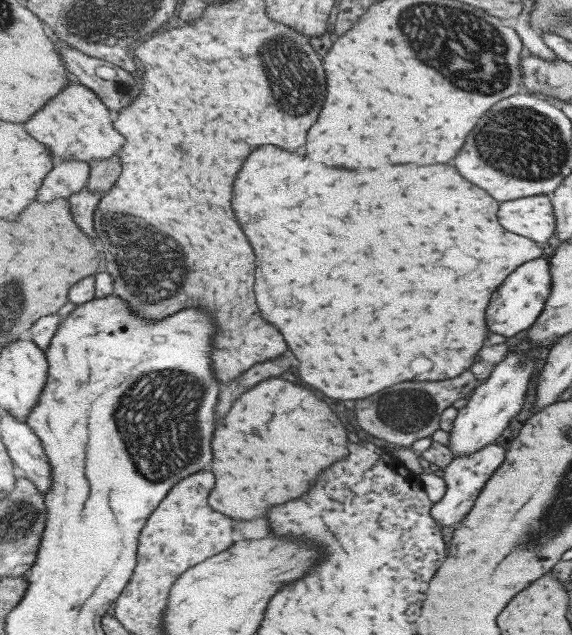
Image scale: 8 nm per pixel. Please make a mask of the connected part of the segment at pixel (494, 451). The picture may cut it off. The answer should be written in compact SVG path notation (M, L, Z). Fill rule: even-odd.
M493 443L483 447L483 449L479 449L479 451L467 453L467 455L459 455L459 457L452 460L449 466L445 467L444 479L447 483L447 492L432 508L432 516L436 518L440 525L450 527L457 524L457 522L463 522L469 512L472 511L473 506L475 506L481 491L486 488L493 474L505 462L507 452L508 448L505 448L505 446Z

